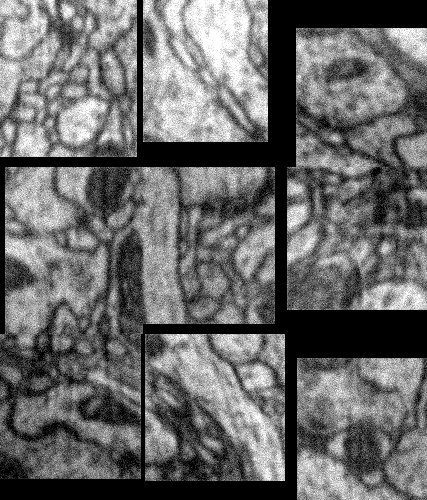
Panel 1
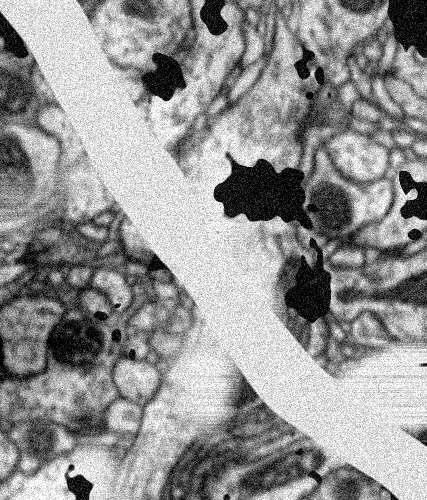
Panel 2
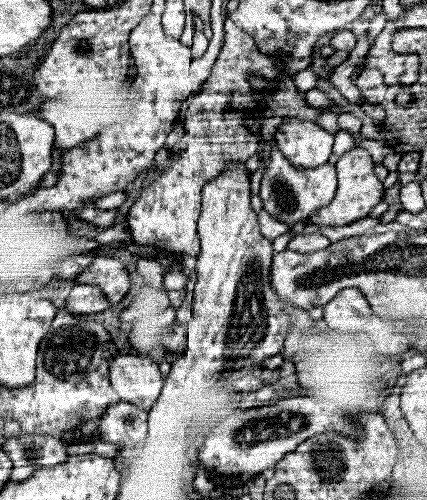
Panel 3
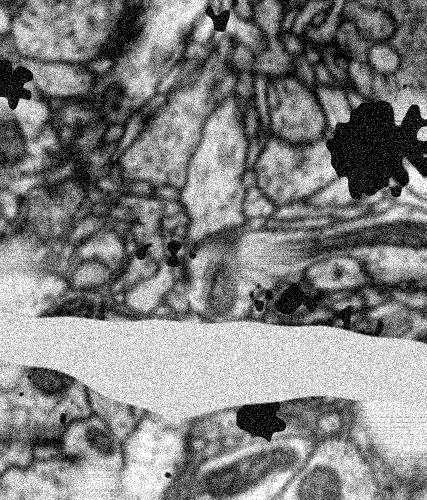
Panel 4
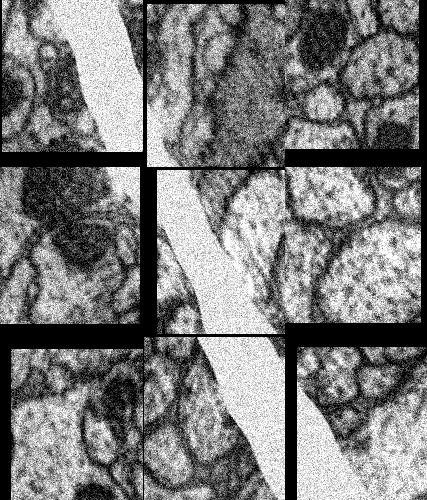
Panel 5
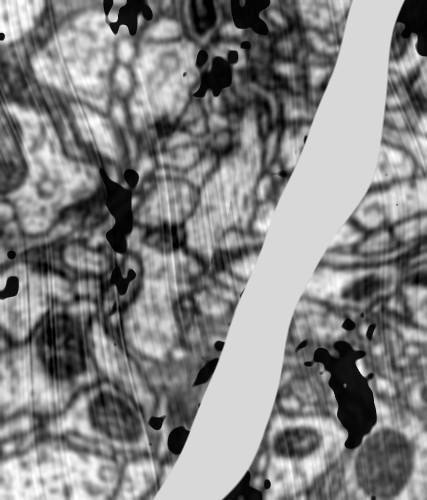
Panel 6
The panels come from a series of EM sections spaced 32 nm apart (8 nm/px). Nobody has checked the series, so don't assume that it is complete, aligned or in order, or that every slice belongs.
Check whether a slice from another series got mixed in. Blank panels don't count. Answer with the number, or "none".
5

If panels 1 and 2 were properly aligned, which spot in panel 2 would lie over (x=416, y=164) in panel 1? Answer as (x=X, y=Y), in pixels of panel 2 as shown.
(x=43, y=167)

